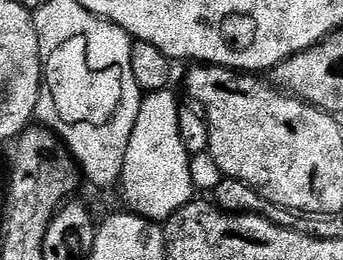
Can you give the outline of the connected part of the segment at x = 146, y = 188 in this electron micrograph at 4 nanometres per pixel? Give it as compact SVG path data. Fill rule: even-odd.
M171 89L147 93L140 103L127 152L124 155L121 189L129 209L145 220L166 222L178 210L193 201L194 184L190 153L186 151L180 132L181 105Z

